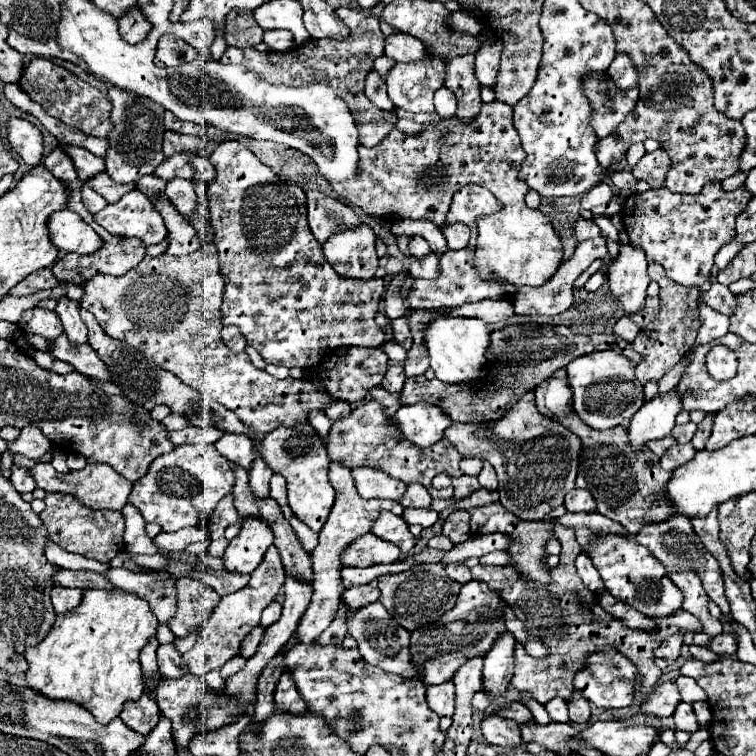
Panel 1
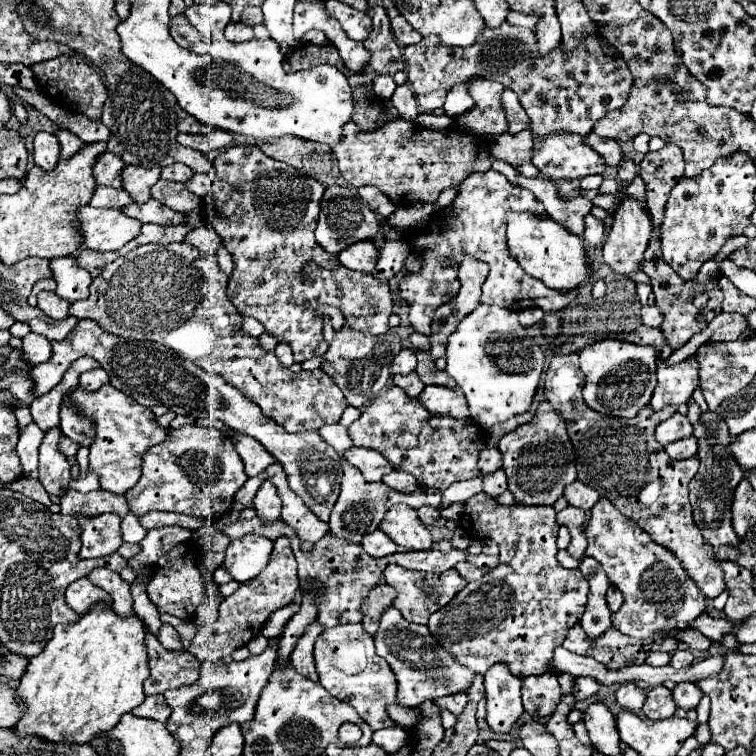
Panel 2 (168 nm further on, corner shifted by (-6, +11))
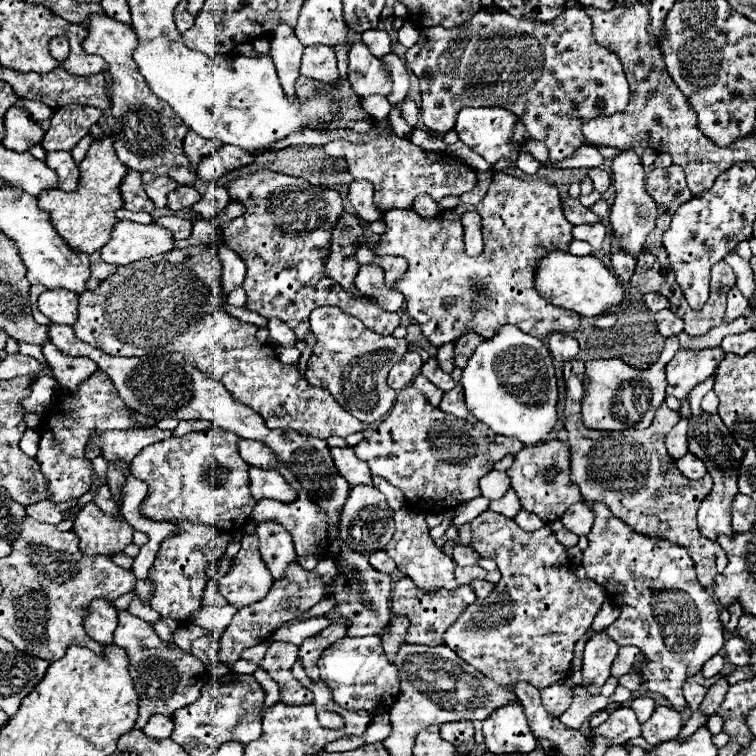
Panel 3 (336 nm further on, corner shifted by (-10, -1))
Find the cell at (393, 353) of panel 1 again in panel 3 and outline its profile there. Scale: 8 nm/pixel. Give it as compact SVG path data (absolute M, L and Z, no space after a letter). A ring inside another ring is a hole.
M445 344L445 346L437 348L437 354L435 354L435 358L437 358L441 370L445 370L445 372L451 372L451 370L453 370L451 352L453 352L453 344Z

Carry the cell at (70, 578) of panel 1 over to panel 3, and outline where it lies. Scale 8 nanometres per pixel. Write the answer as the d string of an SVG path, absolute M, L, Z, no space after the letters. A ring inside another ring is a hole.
M119 610L117 614L119 626L115 630L113 642L127 650L131 660L131 676L135 680L135 690L139 692L139 718L135 728L143 728L147 718L153 714L171 716L177 708L195 702L199 698L201 686L209 680L205 664L193 654L185 654L177 646L165 646L155 634L153 626L133 616L129 610Z

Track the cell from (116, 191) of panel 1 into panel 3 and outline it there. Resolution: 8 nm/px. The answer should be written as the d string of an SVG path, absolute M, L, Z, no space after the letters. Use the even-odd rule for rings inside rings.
M143 172L143 174L141 174L141 180L143 180L145 192L147 192L147 196L153 200L155 208L165 208L165 204L167 204L165 194L171 192L171 188L177 188L177 186L179 186L179 184L175 184L175 180L171 180L169 176L153 176L153 174L149 174L149 172Z

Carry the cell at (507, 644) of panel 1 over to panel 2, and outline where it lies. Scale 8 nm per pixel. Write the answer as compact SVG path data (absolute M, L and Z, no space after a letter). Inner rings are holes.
M495 664L489 668L485 674L485 692L487 692L487 724L493 732L499 734L509 734L511 730L517 728L517 720L523 714L523 704L521 704L521 680L515 678L505 664Z

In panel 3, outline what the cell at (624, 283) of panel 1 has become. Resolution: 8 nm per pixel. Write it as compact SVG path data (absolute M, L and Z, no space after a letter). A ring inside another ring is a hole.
M633 150L619 152L611 168L613 168L613 180L615 180L615 202L611 206L611 216L609 216L611 230L615 240L621 244L621 248L637 260L643 254L643 246L649 232L655 228L657 206L655 206L655 200L651 200L651 196L645 192L645 170L641 166L639 156Z

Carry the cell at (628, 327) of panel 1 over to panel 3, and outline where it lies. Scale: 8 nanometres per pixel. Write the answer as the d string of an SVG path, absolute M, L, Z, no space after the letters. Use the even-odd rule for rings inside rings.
M669 310L657 312L655 318L657 318L657 330L665 338L675 336L675 334L679 334L683 330L683 320L679 316L675 316L673 312L669 312Z

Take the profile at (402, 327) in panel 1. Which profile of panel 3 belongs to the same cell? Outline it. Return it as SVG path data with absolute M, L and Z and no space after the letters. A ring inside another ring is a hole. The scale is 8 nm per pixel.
M495 172L489 184L489 190L485 198L475 206L467 208L467 204L459 204L453 210L443 210L435 218L419 218L413 210L389 210L383 216L387 230L381 234L381 242L375 248L375 254L393 254L393 256L403 256L409 262L407 274L397 282L397 290L405 296L407 302L407 312L411 318L421 326L423 336L433 344L433 346L443 346L447 342L453 342L463 328L471 328L473 332L479 332L481 336L491 336L499 324L513 324L521 328L523 332L537 336L537 338L547 338L553 332L563 332L571 334L579 328L579 314L577 312L567 312L565 308L555 308L553 304L547 304L543 300L533 284L531 276L535 272L535 264L539 256L551 252L551 250L565 250L565 246L571 242L571 230L573 224L565 218L563 206L559 192L553 184L547 184L543 180L519 180L511 174L505 172ZM467 210L475 210L481 216L481 230L483 230L483 240L485 248L481 256L469 258L463 252L463 224L461 216Z

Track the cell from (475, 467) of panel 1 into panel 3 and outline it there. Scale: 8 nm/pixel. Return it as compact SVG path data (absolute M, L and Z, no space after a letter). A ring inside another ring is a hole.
M491 470L487 476L481 478L481 496L489 498L489 500L495 500L495 498L501 498L507 490L509 490L509 478L505 472L499 472L499 470Z

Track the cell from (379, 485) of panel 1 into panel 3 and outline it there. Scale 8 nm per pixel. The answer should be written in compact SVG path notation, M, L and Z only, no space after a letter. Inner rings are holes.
M331 448L331 456L335 460L335 466L343 478L349 480L349 484L373 484L373 474L369 470L369 464L365 460L359 460L353 452L353 448Z

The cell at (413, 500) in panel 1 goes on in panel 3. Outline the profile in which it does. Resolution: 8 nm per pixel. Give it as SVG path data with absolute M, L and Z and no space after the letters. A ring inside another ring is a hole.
M373 476L373 486L385 494L391 510L401 510L405 506L405 494L399 488L395 488L393 484L389 484L387 480L383 480L379 476Z

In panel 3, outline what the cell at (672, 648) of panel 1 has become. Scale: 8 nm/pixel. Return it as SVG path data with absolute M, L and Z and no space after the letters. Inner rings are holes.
M687 678L685 680L685 684L683 684L683 696L685 696L685 700L687 700L687 704L689 704L691 710L697 710L699 708L701 700L705 698L705 694L707 694L707 688L705 686L697 684L693 678Z

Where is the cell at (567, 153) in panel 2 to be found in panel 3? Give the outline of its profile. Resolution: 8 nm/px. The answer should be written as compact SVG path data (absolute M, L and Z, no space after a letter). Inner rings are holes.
M589 168L587 170L587 176L593 180L593 186L597 192L607 192L607 188L611 186L611 178L609 178L609 172L603 170L603 168Z

